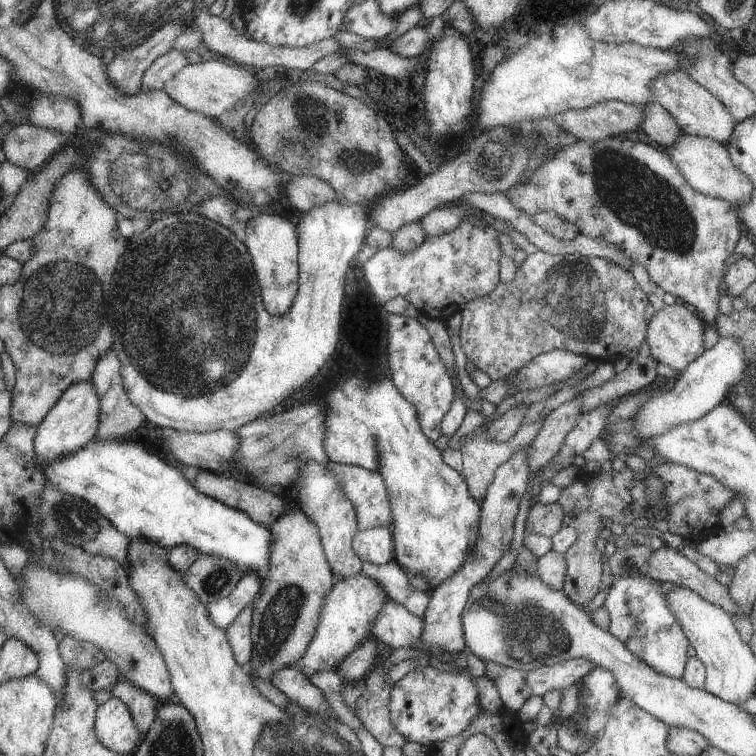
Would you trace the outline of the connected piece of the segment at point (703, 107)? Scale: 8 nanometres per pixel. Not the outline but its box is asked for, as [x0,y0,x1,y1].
[651,69,736,144]

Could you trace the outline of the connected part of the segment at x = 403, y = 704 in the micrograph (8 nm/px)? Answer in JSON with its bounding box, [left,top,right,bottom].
[388,664,477,745]

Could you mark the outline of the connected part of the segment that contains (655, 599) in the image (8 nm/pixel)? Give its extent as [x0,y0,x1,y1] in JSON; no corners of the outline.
[602,574,688,679]

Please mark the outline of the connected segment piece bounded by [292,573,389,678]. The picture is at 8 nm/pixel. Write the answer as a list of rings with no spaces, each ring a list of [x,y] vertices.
[[[353,574],[337,581],[325,597],[324,608],[321,609],[320,624],[316,628],[316,636],[309,642],[304,656],[299,658],[292,667],[309,678],[325,671],[331,671],[352,652],[356,646],[364,642],[372,630],[373,622],[379,610],[388,601],[383,588],[369,576]]]

